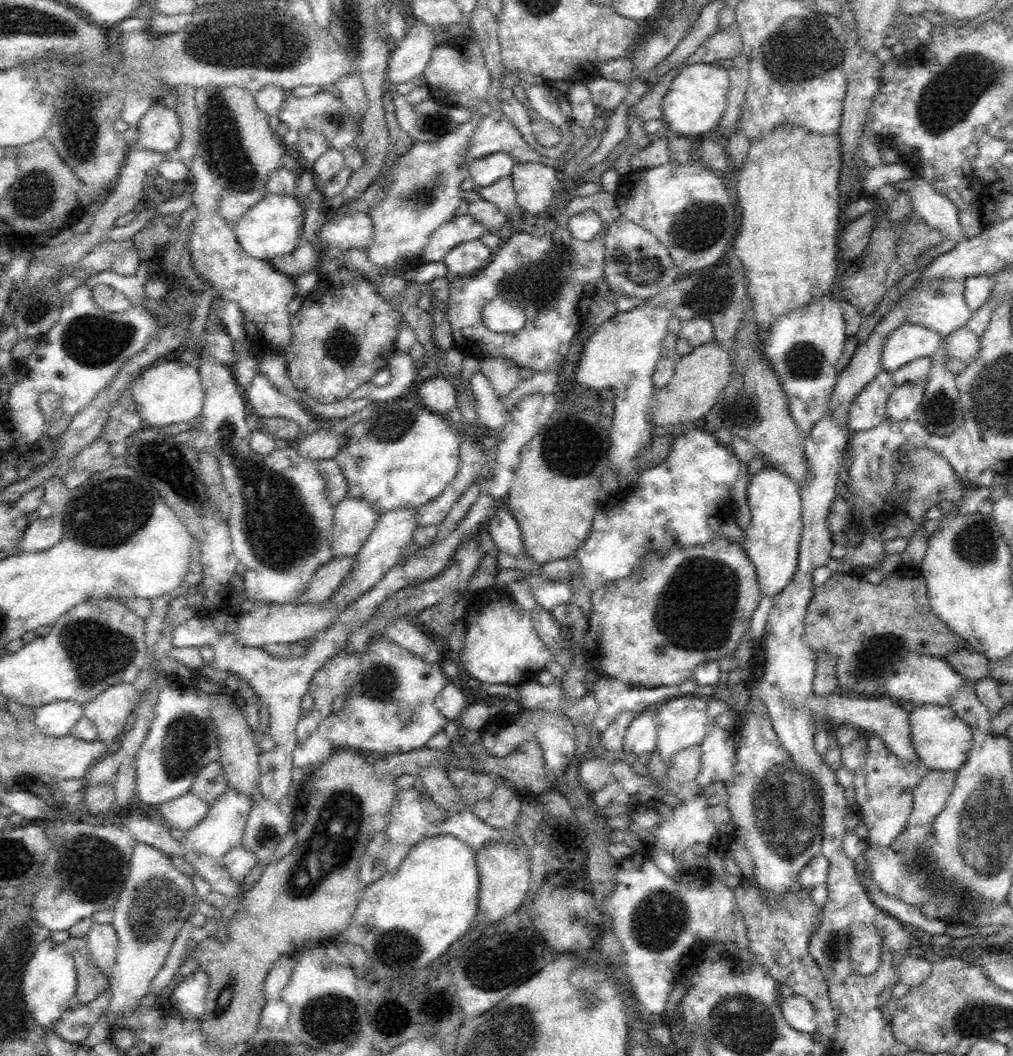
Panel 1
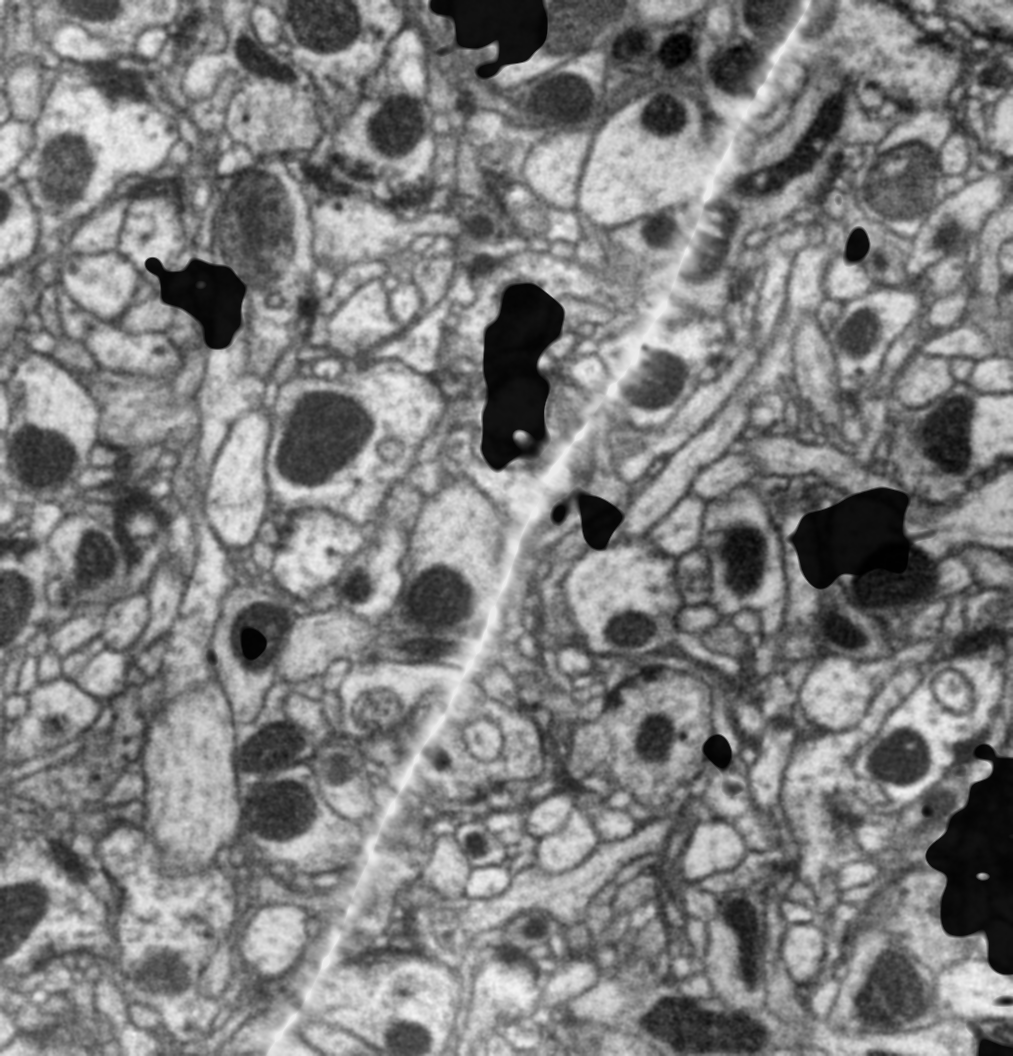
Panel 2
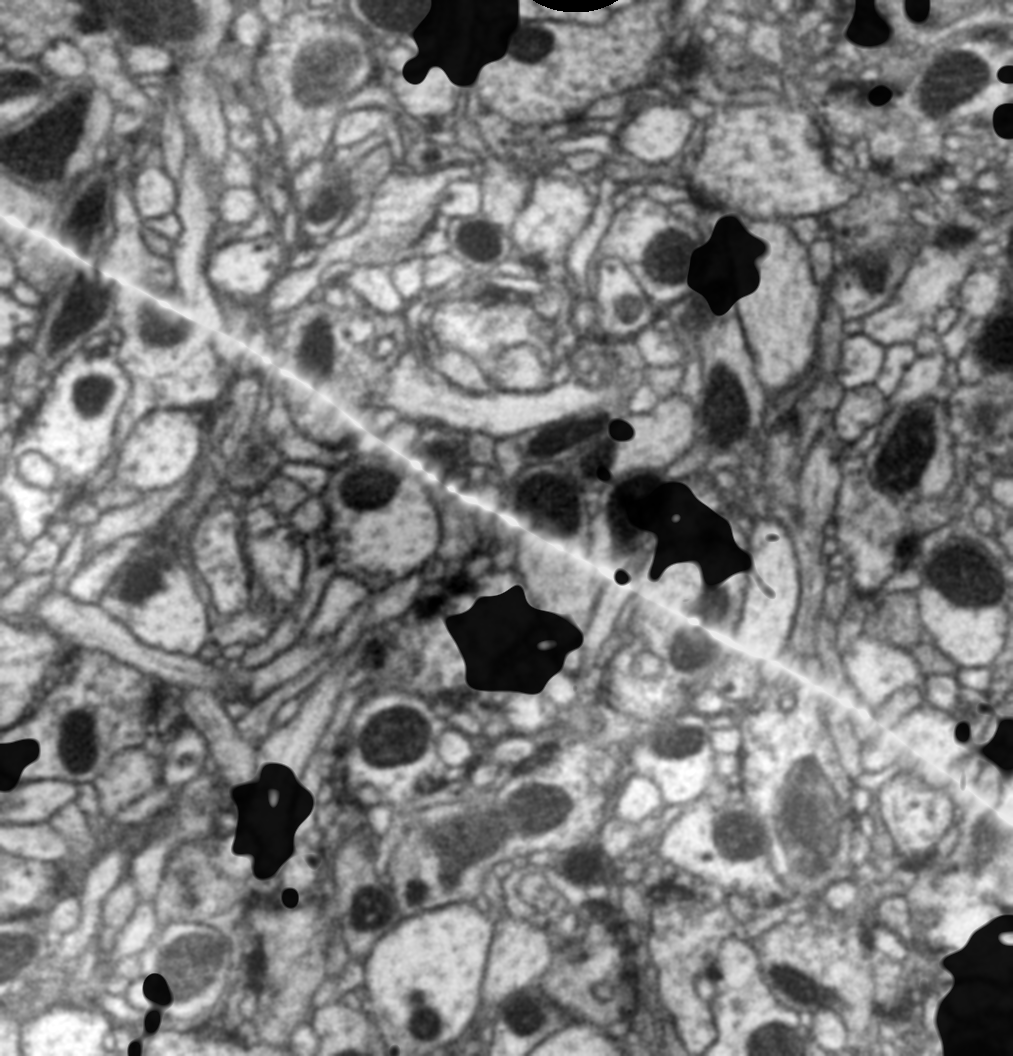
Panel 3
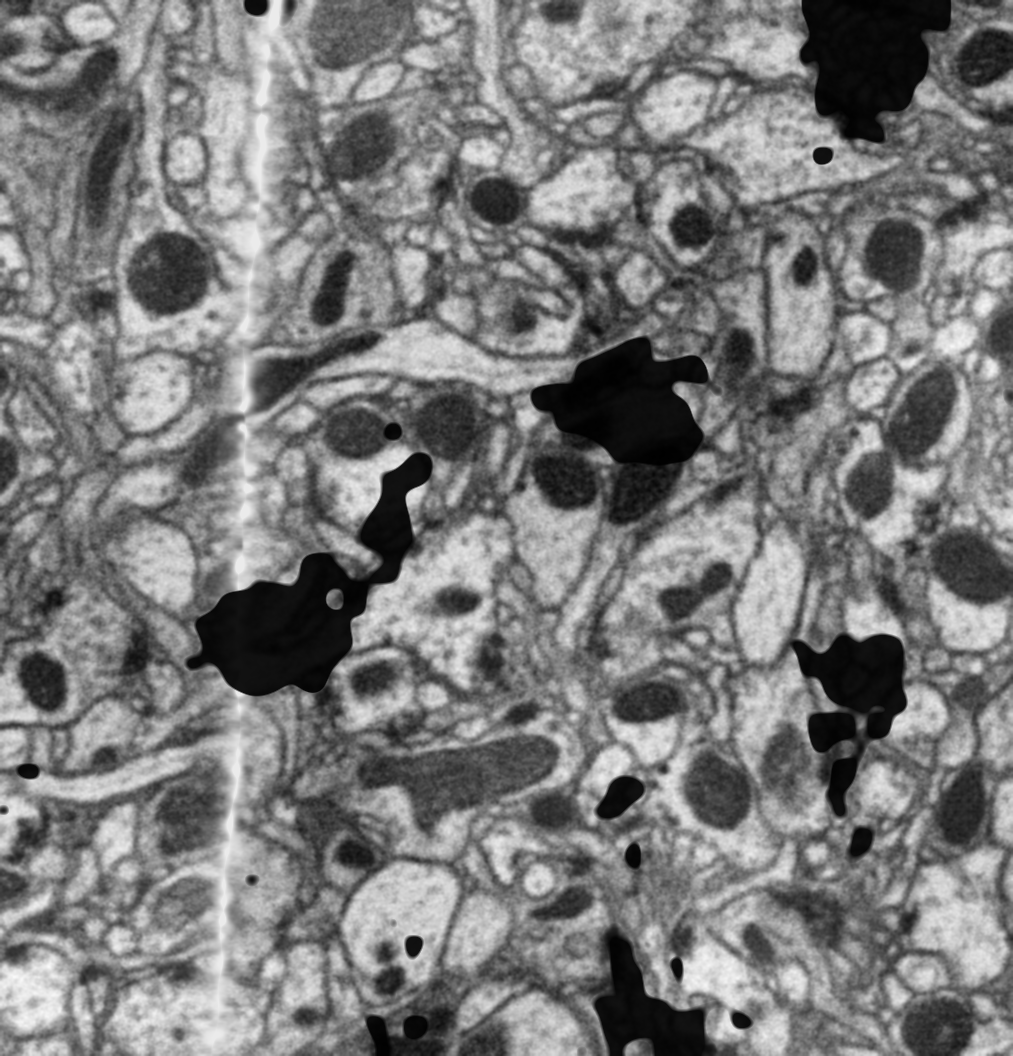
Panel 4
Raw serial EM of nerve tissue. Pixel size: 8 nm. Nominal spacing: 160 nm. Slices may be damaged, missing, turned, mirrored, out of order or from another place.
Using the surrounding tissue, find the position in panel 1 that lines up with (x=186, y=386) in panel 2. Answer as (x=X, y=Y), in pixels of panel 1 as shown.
(x=838, y=640)

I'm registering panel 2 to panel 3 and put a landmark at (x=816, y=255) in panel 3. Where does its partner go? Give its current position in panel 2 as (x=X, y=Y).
(x=142, y=787)

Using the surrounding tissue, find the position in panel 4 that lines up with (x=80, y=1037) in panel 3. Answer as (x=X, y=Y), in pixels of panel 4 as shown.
(x=49, y=982)

